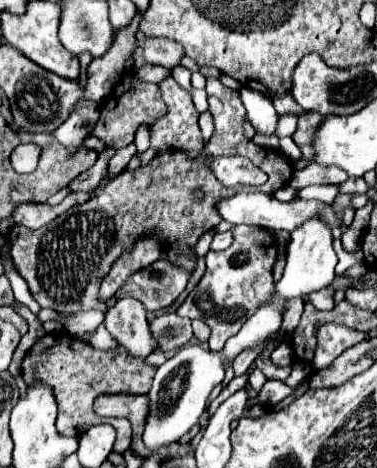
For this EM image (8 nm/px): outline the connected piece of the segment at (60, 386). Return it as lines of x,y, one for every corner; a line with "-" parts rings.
44,336
36,342
24,362
22,376
26,384
36,380
52,384
58,402
58,420
56,428
62,436
80,436
88,428
96,424
112,424
118,432
116,436
116,452
126,452
130,448
132,428
126,418
100,418
92,410
92,402
98,394
114,392
114,390
130,390
130,394
146,394
152,386
152,378
156,374
156,366
146,364
144,358
130,356
124,348
116,350
96,350
92,346
82,344
84,348
76,348
74,342
68,342
68,336

